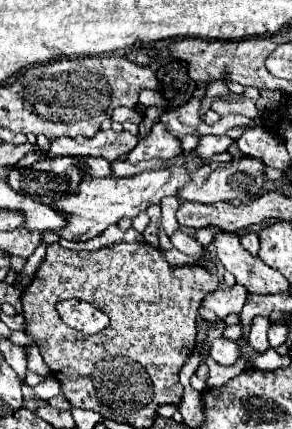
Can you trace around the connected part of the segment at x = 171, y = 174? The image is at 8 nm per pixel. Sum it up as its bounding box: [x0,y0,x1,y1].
[56,135,230,241]

